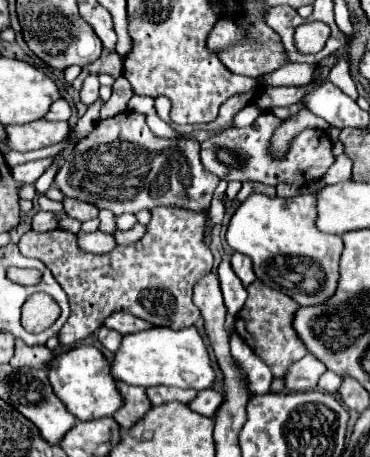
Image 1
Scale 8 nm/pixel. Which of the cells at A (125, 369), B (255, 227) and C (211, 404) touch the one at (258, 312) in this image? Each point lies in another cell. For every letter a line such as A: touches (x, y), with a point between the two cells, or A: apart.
A: apart
B: touches (279, 291)
C: apart

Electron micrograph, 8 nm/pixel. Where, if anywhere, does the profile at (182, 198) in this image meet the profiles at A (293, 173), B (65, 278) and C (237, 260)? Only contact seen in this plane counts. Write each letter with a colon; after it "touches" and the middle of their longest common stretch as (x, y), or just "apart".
A: touches (203, 164)
B: touches (179, 207)
C: apart

